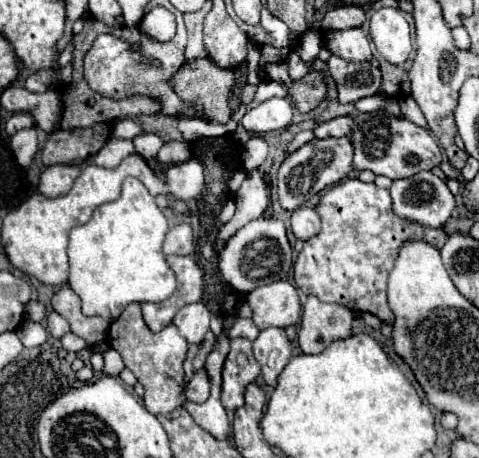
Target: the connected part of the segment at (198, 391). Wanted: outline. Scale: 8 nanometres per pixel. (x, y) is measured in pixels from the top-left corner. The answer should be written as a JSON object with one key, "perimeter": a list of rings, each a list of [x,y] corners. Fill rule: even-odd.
{"perimeter":[[[202,369],[188,383],[188,399],[194,403],[204,403],[208,395],[210,395],[210,379],[208,379],[208,373]]]}

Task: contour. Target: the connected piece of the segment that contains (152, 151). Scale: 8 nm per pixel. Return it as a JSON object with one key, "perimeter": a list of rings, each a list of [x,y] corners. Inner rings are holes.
{"perimeter":[[[144,133],[144,135],[140,135],[140,137],[134,139],[136,153],[142,155],[144,159],[156,157],[156,153],[158,153],[158,149],[160,149],[162,145],[164,145],[164,141],[162,141],[158,135],[154,135],[154,133]]]}

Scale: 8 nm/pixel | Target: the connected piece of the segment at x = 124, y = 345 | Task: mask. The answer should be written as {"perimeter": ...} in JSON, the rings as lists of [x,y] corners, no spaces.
{"perimeter":[[[130,303],[122,311],[122,315],[110,325],[110,329],[108,329],[108,345],[122,355],[126,367],[138,377],[138,381],[146,389],[144,407],[150,413],[154,413],[154,415],[170,413],[170,411],[184,405],[186,395],[184,395],[184,369],[182,369],[182,363],[184,363],[184,357],[186,357],[188,343],[178,333],[174,323],[166,325],[158,333],[152,333],[148,329],[148,325],[144,323],[144,319],[142,319],[140,305]]]}

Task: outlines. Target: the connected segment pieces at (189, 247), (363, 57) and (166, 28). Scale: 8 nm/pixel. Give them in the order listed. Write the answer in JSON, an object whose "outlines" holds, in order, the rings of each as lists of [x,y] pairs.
{"outlines":[[[[176,225],[168,231],[164,241],[166,255],[192,255],[194,253],[194,237],[190,225]]],[[[362,27],[350,29],[334,29],[322,33],[322,47],[332,55],[342,57],[346,61],[372,61],[370,43],[362,31]]],[[[154,7],[140,21],[138,29],[144,35],[154,37],[156,41],[170,41],[176,35],[176,19],[174,19],[174,13],[168,11],[166,7]]]]}

